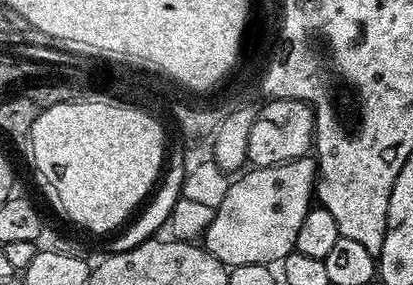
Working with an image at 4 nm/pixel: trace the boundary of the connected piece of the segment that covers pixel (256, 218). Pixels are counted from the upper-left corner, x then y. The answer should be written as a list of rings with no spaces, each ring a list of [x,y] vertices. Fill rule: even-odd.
[[[309,156],[249,172],[243,172],[239,181],[229,182],[227,194],[204,234],[204,248],[227,267],[273,266],[295,252],[297,231],[316,197],[316,165]]]

